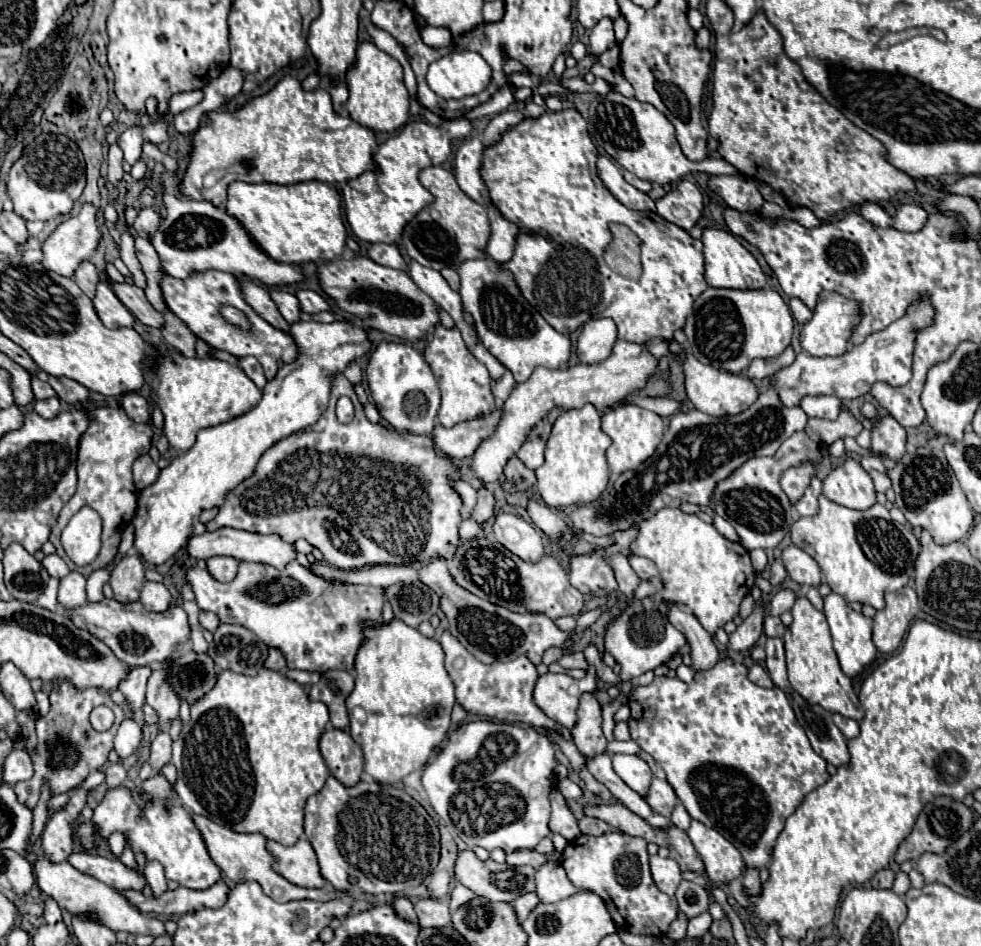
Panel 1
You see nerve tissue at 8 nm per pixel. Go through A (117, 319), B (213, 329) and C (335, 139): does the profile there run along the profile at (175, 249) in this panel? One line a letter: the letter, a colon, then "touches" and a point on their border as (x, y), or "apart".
A: apart
B: touches (202, 271)
C: touches (206, 201)

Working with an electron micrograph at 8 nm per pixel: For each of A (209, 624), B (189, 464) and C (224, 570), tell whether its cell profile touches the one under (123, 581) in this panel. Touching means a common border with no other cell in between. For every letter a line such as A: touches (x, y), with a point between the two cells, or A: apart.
A: apart
B: touches (140, 557)
C: apart

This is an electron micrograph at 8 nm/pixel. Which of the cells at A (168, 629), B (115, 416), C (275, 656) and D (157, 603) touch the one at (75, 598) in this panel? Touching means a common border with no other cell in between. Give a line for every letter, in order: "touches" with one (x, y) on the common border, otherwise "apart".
A: touches (76, 607)
B: touches (79, 572)
C: apart
D: apart

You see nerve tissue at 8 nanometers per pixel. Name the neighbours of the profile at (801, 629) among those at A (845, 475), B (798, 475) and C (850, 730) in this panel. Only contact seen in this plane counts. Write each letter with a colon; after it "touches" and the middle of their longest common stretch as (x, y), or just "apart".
A: apart
B: apart
C: touches (846, 717)

